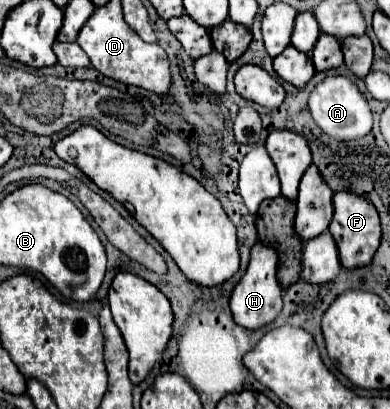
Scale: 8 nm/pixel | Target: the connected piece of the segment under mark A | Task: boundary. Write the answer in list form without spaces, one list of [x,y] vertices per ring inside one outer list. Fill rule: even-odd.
[[[330,76],[324,78],[320,84],[316,84],[316,88],[310,94],[308,108],[312,112],[314,122],[320,126],[320,130],[340,142],[366,136],[372,130],[372,110],[368,108],[368,102],[358,92],[356,84],[344,76]]]

